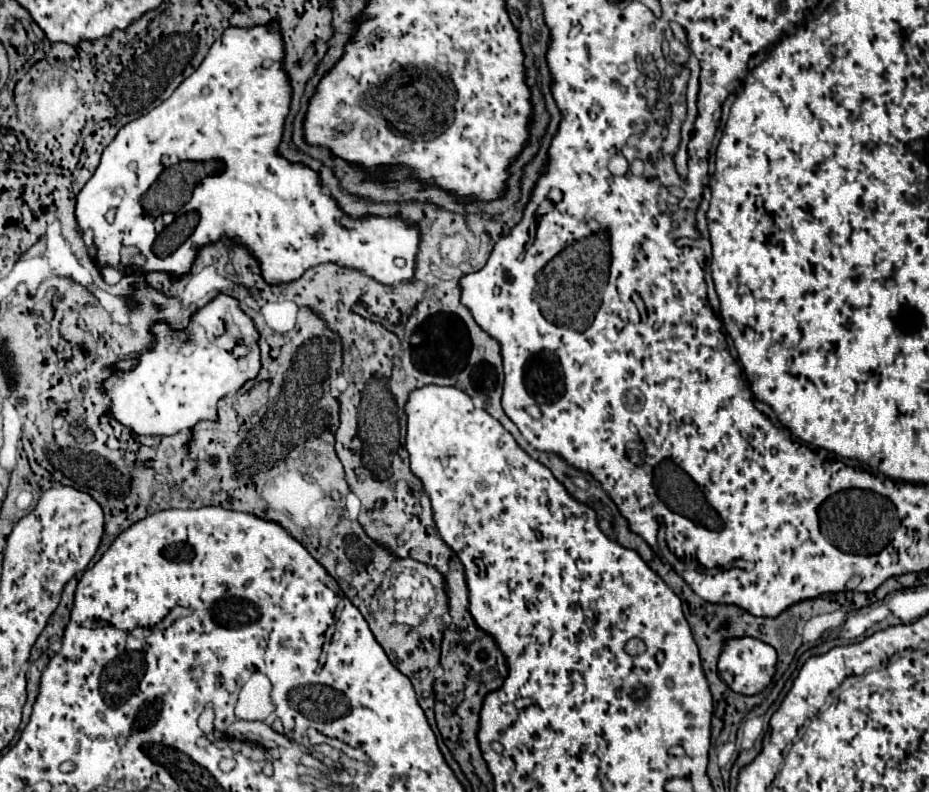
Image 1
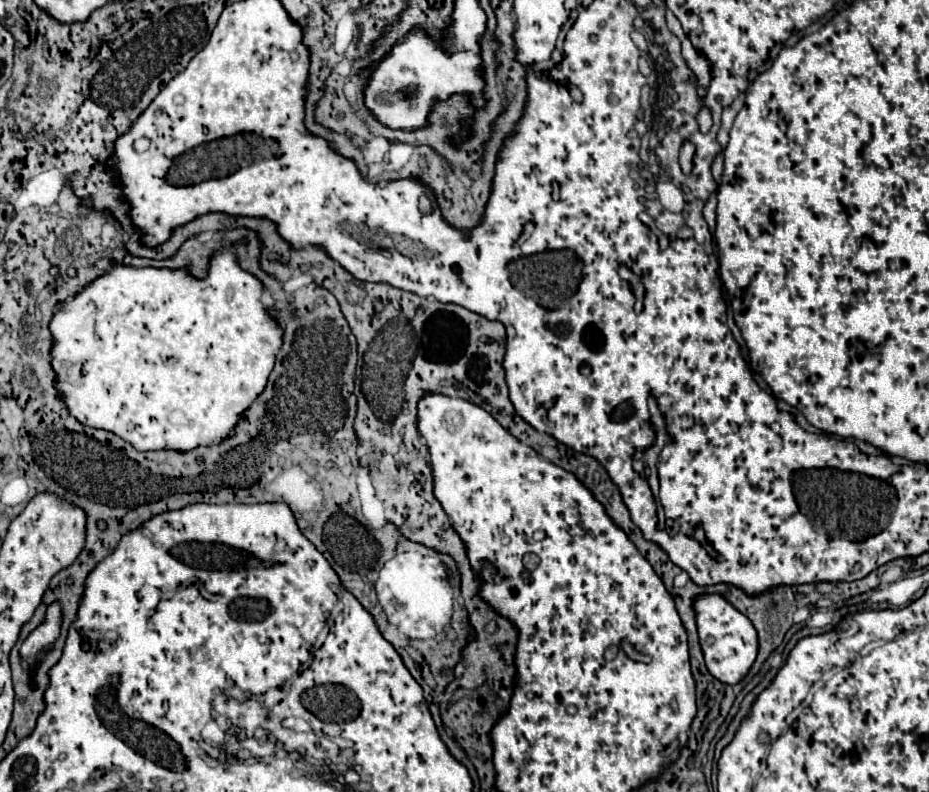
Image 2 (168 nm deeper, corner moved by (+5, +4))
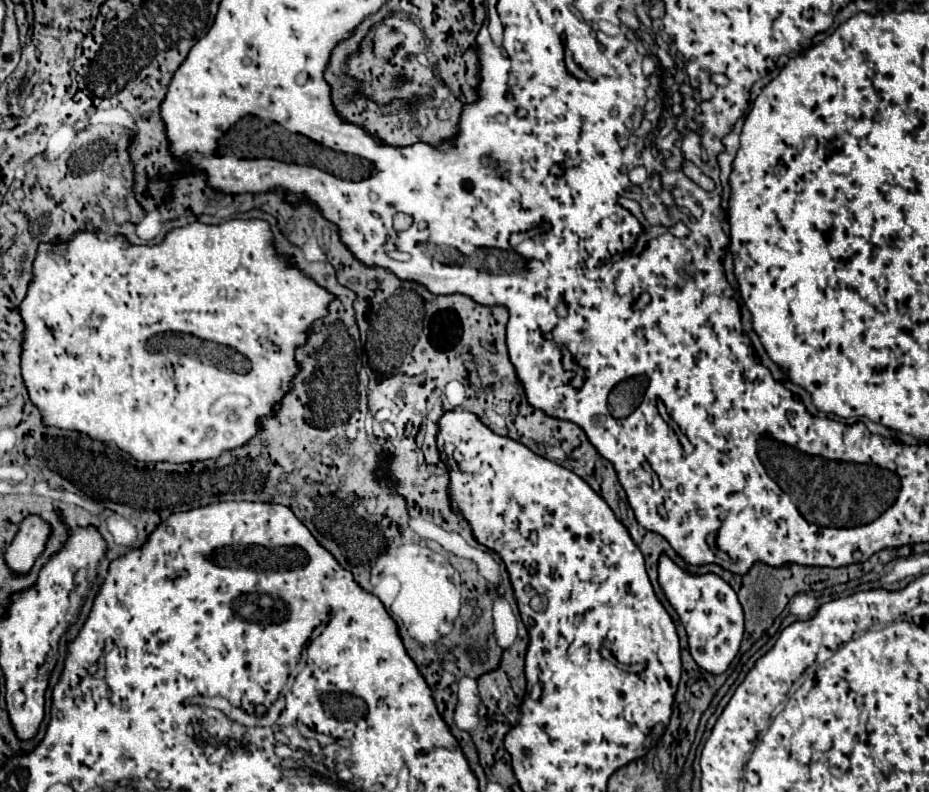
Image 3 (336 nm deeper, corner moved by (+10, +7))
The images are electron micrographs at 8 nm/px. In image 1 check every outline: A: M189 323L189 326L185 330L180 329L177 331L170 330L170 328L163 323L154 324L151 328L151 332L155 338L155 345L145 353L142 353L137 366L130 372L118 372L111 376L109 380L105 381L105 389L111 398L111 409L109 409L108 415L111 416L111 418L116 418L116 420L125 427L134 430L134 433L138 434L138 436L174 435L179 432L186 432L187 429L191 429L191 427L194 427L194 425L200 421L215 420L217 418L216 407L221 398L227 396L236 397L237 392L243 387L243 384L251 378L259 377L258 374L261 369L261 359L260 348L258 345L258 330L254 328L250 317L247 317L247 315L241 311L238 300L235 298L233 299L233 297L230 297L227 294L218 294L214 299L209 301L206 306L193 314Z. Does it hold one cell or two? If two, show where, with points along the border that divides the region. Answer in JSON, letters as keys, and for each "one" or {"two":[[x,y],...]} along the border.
{"A":"one"}

